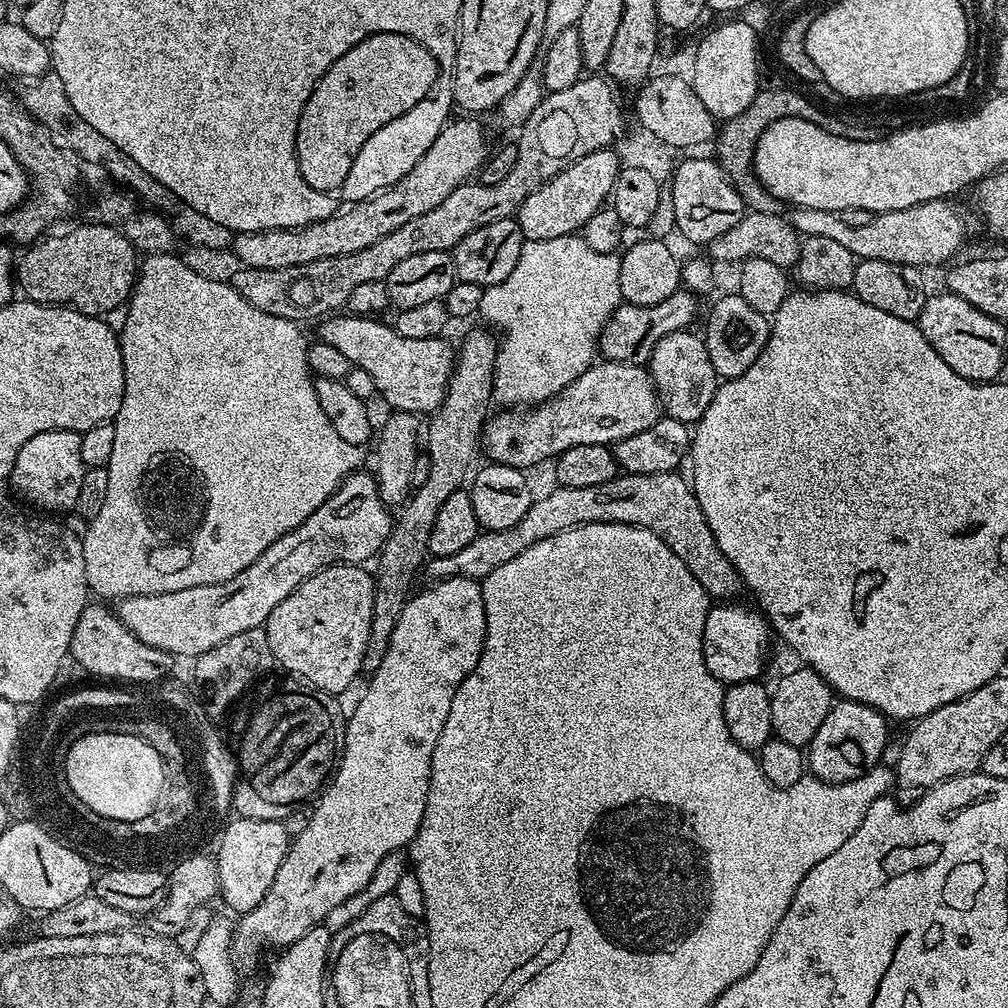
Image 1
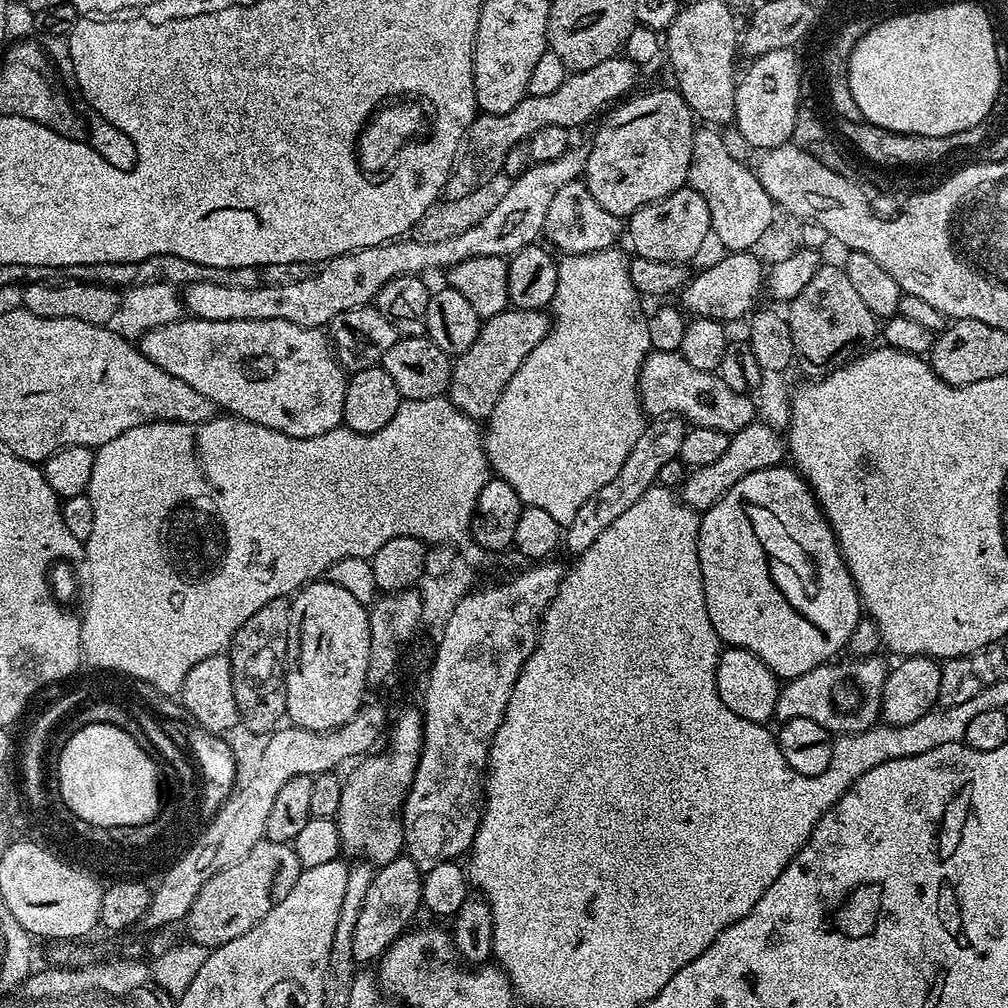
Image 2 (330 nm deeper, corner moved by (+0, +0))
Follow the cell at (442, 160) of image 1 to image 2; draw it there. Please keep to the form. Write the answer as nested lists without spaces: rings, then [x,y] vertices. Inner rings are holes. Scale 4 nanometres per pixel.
[[[617,54],[599,62],[592,69],[572,72],[564,79],[562,86],[554,90],[554,94],[527,95],[522,102],[518,102],[518,106],[514,106],[514,110],[506,114],[477,115],[475,122],[468,127],[459,152],[456,153],[456,161],[452,163],[442,193],[443,199],[466,198],[466,194],[474,194],[478,186],[486,186],[486,182],[501,175],[503,162],[510,148],[531,138],[534,130],[542,130],[545,126],[562,126],[576,130],[579,124],[594,119],[596,115],[599,117],[635,89],[632,87],[636,84],[636,72],[638,65],[634,61],[624,54]]]

